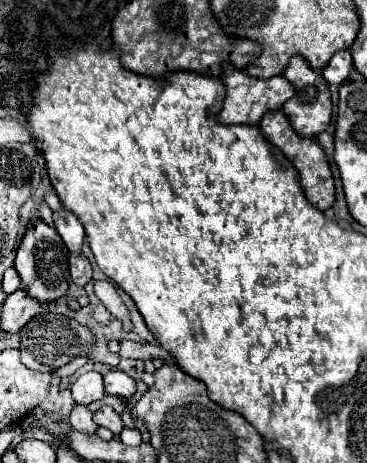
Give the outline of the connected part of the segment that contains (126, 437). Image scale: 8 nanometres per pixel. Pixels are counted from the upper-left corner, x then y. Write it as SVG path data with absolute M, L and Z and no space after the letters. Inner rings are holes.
M124 428L122 434L120 434L120 440L124 446L138 446L142 442L142 436L138 430L130 430L130 428Z

